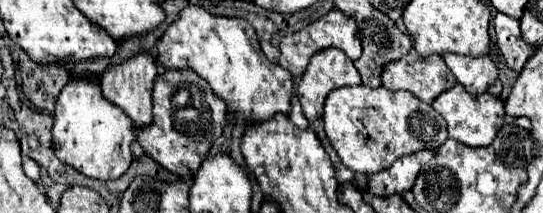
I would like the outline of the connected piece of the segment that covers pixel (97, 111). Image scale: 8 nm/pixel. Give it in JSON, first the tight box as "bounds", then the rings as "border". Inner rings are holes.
{"bounds":[52,77,136,179],"border":[[[72,77],[64,85],[56,99],[52,137],[56,157],[92,179],[118,179],[132,163],[130,145],[136,141],[132,119],[102,95],[92,77]]]}

